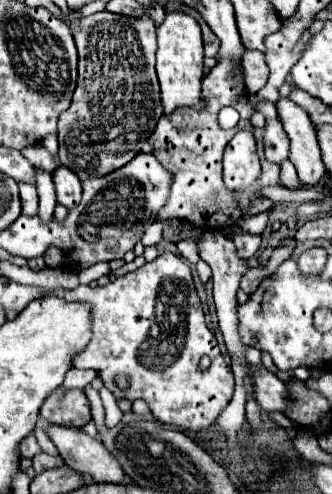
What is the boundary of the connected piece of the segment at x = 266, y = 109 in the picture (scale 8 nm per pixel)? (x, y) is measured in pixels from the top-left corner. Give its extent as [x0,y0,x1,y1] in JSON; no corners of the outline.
[247,95,289,163]

